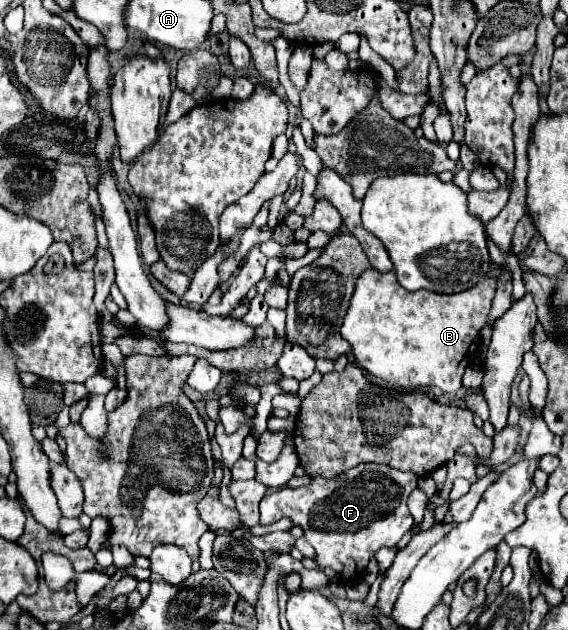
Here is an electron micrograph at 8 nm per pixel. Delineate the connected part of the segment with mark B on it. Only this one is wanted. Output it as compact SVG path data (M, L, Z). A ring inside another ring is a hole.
M366 270L356 282L340 334L352 346L352 354L360 368L370 376L404 390L424 390L436 386L442 392L458 392L462 388L462 374L478 352L480 330L490 314L494 290L494 282L482 280L478 286L460 294L436 294L430 290L408 292L398 284L394 272L380 274L376 270Z

